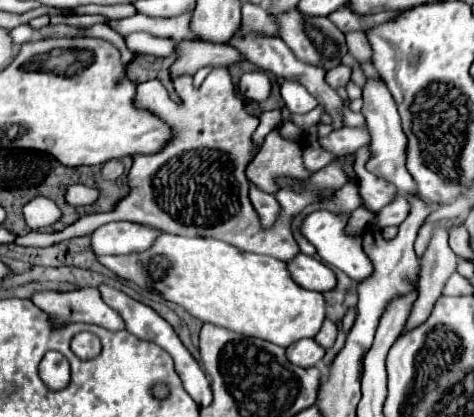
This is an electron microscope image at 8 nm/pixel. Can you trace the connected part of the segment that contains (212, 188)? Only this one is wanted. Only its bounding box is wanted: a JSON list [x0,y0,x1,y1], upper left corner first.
[16,41,348,261]

